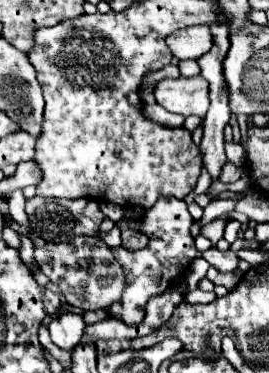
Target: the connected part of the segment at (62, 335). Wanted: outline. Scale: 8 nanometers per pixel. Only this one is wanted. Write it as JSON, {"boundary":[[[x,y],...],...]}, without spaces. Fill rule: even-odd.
{"boundary":[[[62,311],[56,319],[52,319],[48,331],[54,345],[58,345],[60,349],[72,351],[80,343],[84,327],[86,325],[82,321],[82,315],[72,311]]]}

